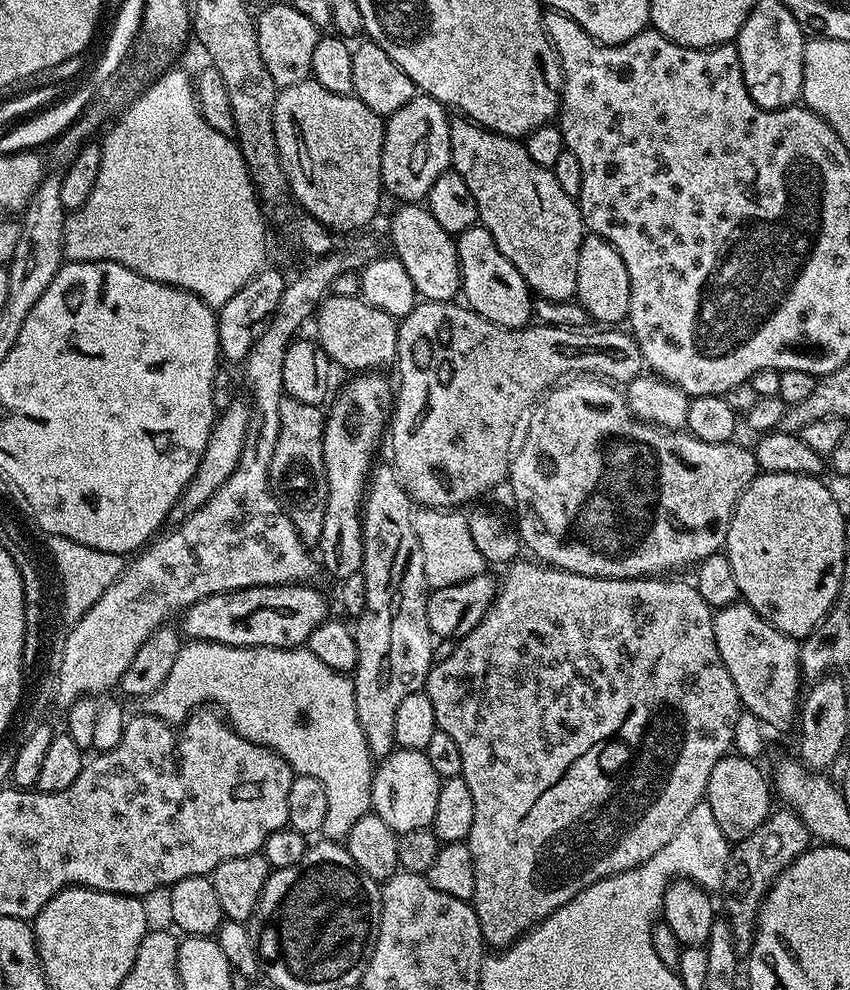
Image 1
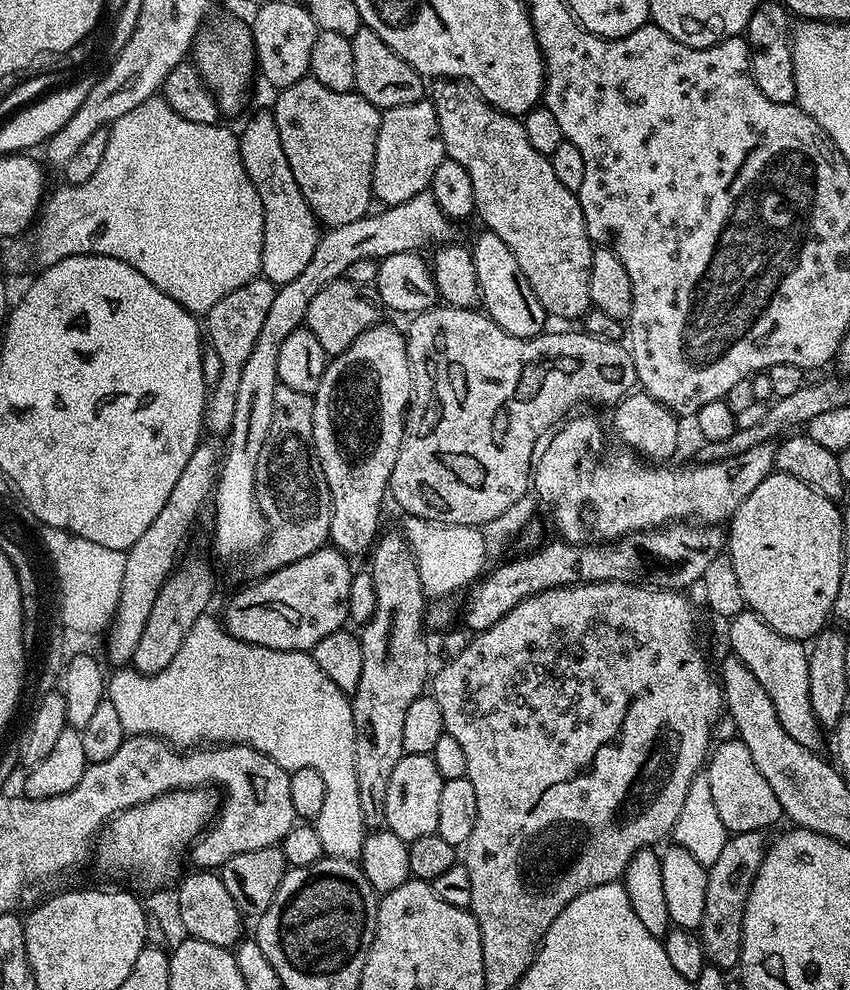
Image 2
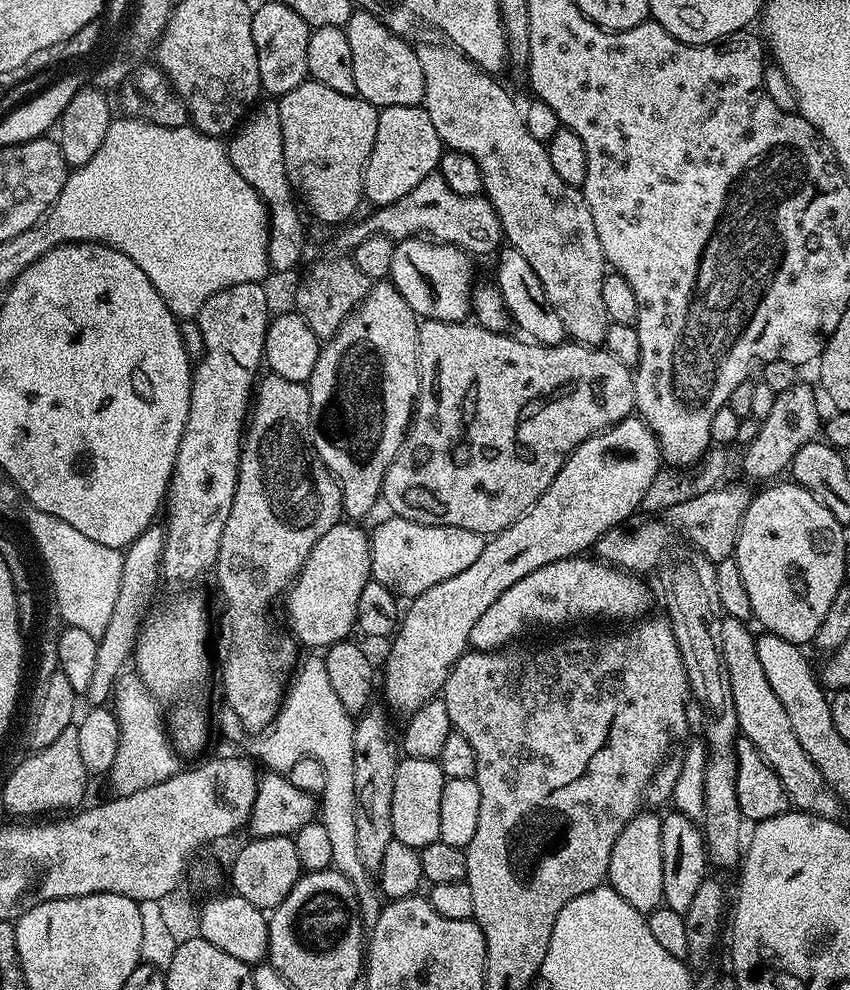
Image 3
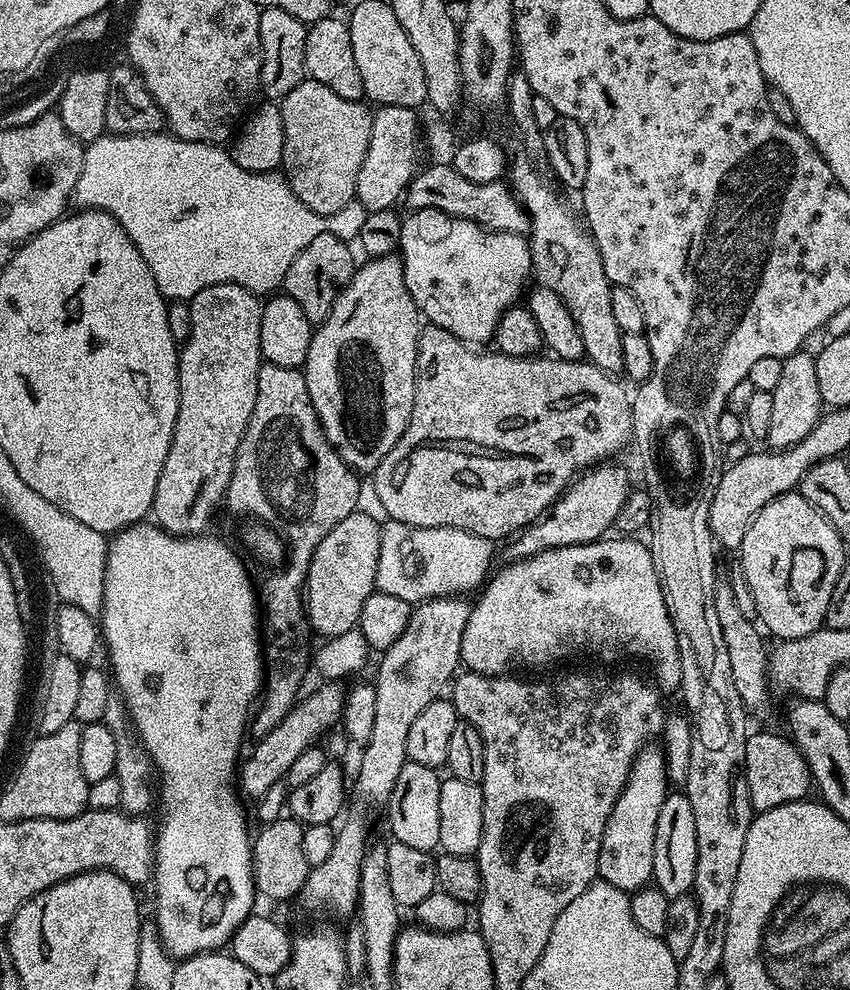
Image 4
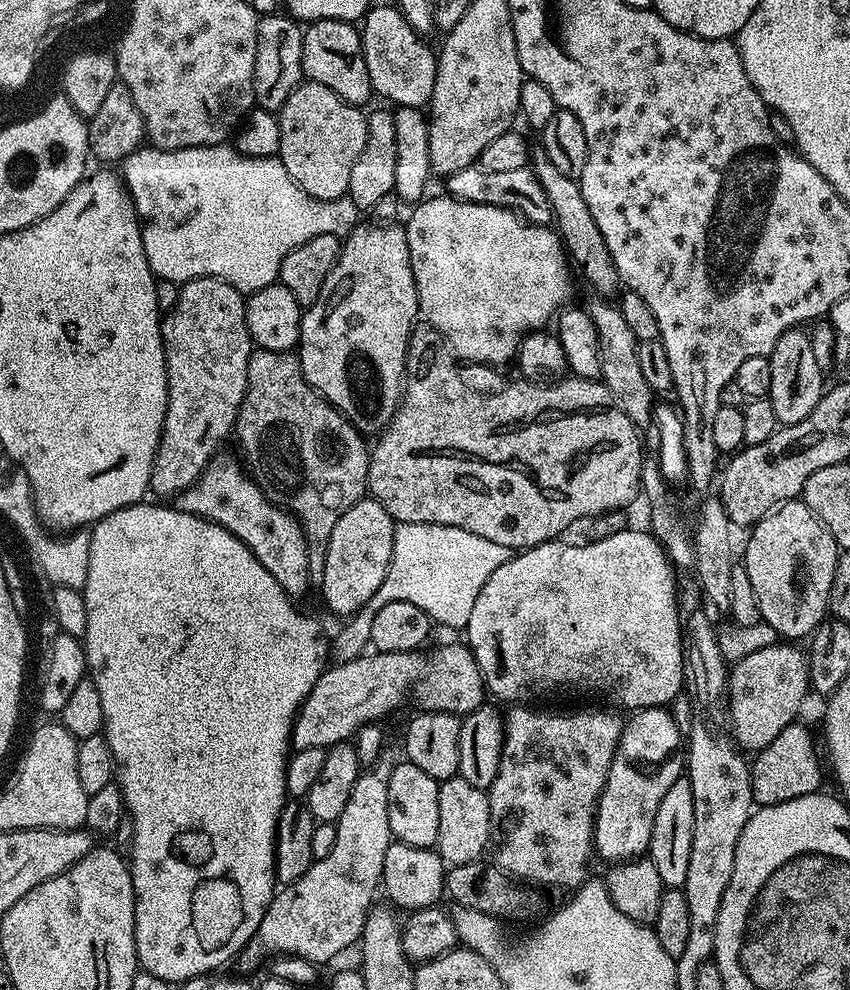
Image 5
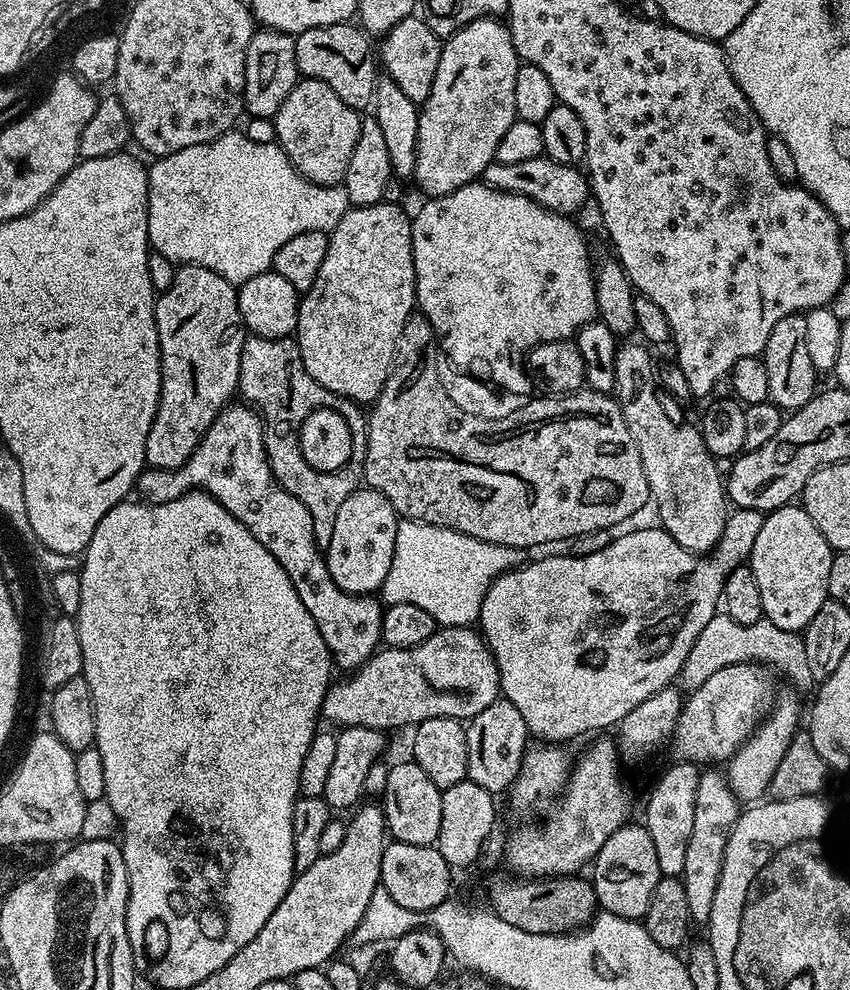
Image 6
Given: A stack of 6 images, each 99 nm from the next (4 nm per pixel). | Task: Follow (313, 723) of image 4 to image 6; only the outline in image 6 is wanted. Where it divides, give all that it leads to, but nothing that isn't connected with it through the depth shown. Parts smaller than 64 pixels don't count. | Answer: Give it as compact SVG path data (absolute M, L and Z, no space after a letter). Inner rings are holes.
M439 627L434 635L418 646L404 648L383 647L346 680L335 681L324 696L323 719L339 727L360 725L363 728L389 731L388 728L413 727L434 717L454 717L469 720L499 699L500 675L492 651L484 643L483 635L473 627Z

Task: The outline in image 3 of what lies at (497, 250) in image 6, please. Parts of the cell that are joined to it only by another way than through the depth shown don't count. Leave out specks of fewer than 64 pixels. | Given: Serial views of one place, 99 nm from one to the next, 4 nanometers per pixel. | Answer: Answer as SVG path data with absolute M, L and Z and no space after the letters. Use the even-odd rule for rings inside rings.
M431 238L401 240L393 250L390 283L398 290L398 294L402 294L402 298L406 298L410 310L414 310L417 317L424 320L445 320L446 322L458 320L464 322L469 319L472 311L472 290L474 287L472 264L474 264L473 257L460 248L455 248L452 244L442 244Z

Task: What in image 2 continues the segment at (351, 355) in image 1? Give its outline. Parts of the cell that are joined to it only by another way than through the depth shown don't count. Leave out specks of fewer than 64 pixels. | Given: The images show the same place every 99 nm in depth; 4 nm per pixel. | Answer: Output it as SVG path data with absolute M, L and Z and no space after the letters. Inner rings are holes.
M341 278L330 282L329 285L315 294L310 301L309 309L306 310L304 324L312 331L314 338L322 345L322 350L330 358L342 354L366 330L381 323L386 309L380 302L380 296L375 287L367 284L358 285L354 282Z

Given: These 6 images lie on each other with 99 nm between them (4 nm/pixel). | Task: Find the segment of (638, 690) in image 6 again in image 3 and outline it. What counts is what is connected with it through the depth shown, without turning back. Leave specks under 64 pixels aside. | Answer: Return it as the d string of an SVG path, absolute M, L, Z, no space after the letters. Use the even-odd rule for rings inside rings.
M581 554L568 560L555 560L514 582L514 586L503 592L498 602L474 622L469 645L478 652L495 652L511 645L515 641L512 639L527 628L560 628L563 624L596 620L599 616L604 620L632 622L649 611L652 596L639 575L614 568L599 558L588 558Z

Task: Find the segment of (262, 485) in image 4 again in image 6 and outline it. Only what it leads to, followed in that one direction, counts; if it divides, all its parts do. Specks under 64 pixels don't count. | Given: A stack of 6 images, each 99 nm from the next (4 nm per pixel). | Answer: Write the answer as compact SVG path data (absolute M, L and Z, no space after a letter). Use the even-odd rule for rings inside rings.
M249 335L245 339L238 392L249 405L255 407L263 423L264 449L274 478L287 492L294 494L294 498L298 498L298 502L302 502L306 510L310 510L316 545L322 550L327 550L330 537L334 535L334 518L338 518L342 502L346 502L346 498L350 498L350 494L354 494L357 488L361 487L364 479L364 459L368 445L368 418L365 409L356 401L334 394L314 382L302 362L299 344L295 339L286 336L262 338ZM319 408L332 408L342 414L352 435L351 458L333 472L323 472L310 466L300 449L302 422Z

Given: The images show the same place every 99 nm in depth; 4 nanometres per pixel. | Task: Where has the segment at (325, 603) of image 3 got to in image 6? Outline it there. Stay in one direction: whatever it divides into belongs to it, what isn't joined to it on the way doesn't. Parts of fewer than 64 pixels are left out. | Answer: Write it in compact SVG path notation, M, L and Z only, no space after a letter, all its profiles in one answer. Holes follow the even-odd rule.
M367 486L357 488L350 498L346 498L346 502L342 502L338 518L334 518L334 535L330 537L330 546L326 550L330 578L334 578L339 588L355 596L379 593L380 587L386 582L386 574L390 574L390 562L394 562L394 542L399 525L394 506L390 506L381 492Z

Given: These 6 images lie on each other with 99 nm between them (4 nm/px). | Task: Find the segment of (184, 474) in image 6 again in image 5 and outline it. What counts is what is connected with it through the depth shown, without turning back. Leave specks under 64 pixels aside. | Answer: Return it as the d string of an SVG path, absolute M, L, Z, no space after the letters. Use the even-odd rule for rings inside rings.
M217 454L196 483L177 497L177 507L192 512L203 520L225 528L252 551L254 558L274 574L278 586L293 598L299 598L308 588L308 543L304 531L291 512L275 505L252 481L243 463L232 456Z

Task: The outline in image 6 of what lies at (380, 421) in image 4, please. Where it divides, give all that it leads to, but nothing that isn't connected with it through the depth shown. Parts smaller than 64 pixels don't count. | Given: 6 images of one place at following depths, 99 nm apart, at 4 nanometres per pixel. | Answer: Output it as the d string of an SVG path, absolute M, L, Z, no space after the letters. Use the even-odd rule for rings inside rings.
M383 202L361 208L349 207L342 222L338 222L338 226L334 226L334 230L329 235L326 258L322 258L322 270L318 270L318 278L314 278L314 286L310 286L310 290L303 293L298 310L294 339L300 346L302 362L310 374L310 378L314 378L314 382L318 382L326 390L344 396L348 400L354 400L361 406L371 405L386 386L388 374L392 370L392 361L396 359L396 347L400 341L402 326L406 326L408 317L413 315L414 309L417 307L416 275L414 274L414 258L412 257L412 221L409 213L404 213L402 209L400 204L385 204Z

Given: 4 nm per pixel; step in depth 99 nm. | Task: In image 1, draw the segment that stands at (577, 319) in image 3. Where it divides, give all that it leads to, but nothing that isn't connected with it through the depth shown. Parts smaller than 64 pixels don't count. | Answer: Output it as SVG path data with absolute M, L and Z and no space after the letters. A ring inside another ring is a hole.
M463 118L453 119L451 125L451 167L464 179L466 186L470 186L470 194L474 194L479 223L492 235L498 250L502 250L502 254L514 262L514 270L522 274L529 289L537 297L545 300L572 300L578 286L578 250L582 250L586 235L577 197L566 194L566 190L558 186L558 178L554 178L552 170L538 166L538 162L526 154L519 139L489 132Z

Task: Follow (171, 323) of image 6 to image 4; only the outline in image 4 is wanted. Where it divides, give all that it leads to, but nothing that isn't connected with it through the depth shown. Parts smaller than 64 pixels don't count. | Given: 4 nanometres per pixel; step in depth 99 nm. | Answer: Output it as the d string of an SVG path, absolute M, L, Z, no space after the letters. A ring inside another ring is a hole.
M206 286L190 302L190 338L179 349L178 418L151 510L155 523L174 536L207 533L216 507L225 503L238 446L258 398L261 330L262 300L249 288Z

